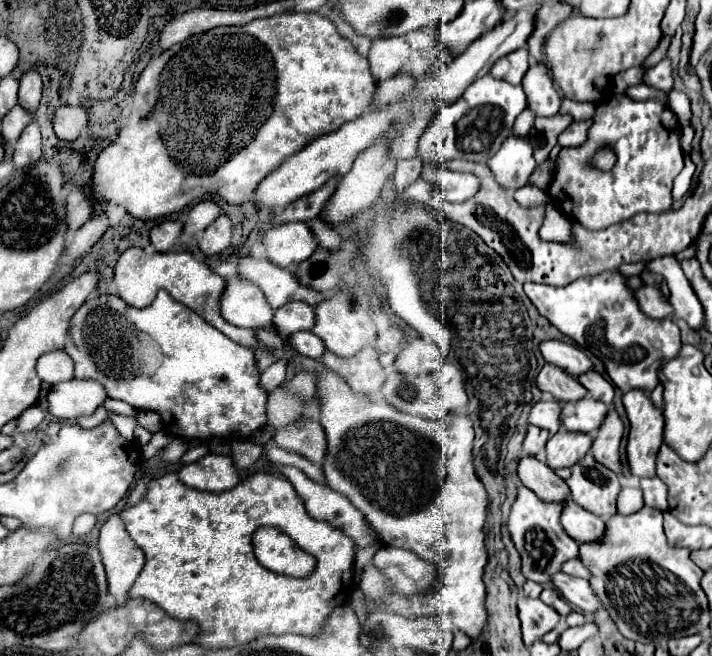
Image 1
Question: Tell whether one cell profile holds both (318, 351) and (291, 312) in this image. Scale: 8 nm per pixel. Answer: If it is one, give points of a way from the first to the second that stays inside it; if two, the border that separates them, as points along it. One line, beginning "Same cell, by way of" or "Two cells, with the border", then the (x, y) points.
Two cells, with the border (291, 346), (288, 339), (294, 333), (305, 330), (312, 330)

